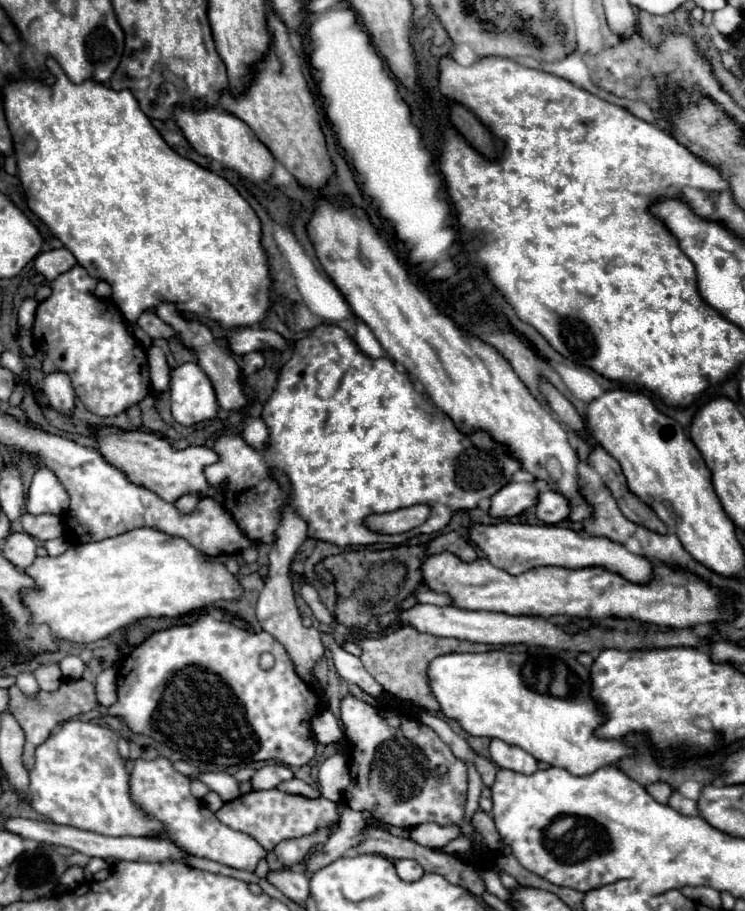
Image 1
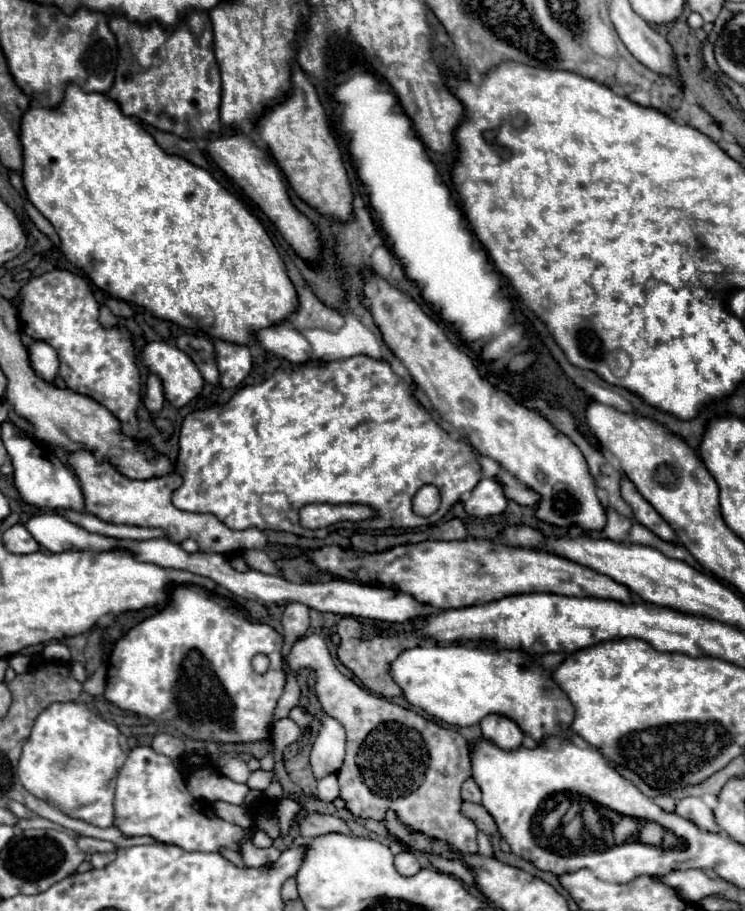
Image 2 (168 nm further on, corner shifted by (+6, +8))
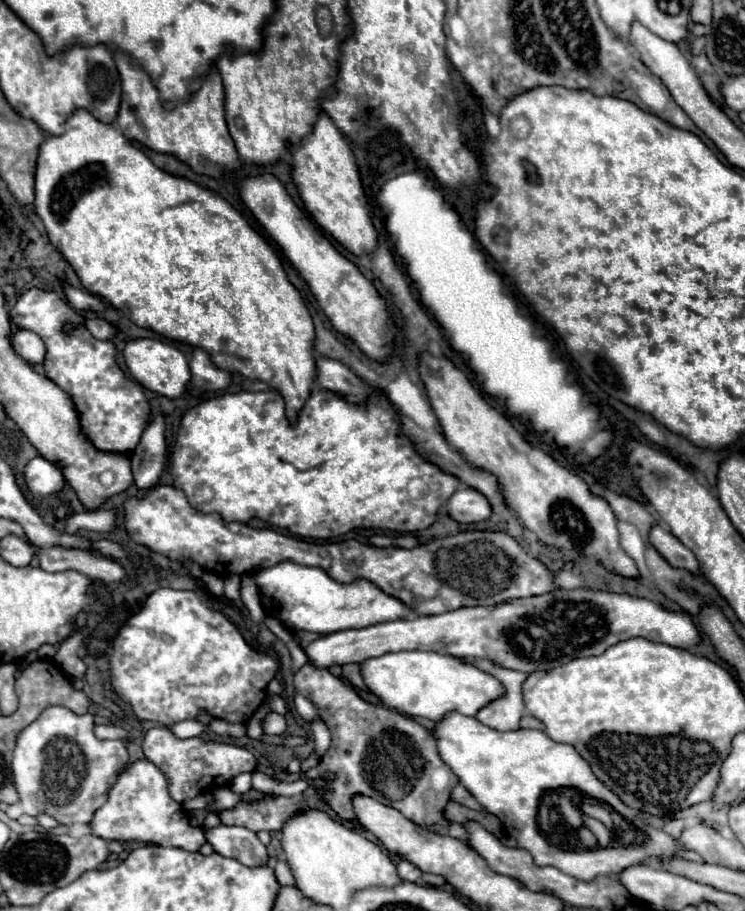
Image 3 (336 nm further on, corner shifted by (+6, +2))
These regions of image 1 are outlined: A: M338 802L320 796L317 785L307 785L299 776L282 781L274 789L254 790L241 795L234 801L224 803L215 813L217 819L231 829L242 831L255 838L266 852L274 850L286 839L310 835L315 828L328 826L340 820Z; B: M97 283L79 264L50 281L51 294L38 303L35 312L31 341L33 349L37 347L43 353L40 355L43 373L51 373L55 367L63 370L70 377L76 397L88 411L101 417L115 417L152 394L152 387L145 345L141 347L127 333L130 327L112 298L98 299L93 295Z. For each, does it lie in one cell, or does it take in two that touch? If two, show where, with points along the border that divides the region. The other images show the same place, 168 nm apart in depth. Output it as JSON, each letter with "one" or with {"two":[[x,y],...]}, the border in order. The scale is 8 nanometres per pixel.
{"A":{"two":[[274,789],[277,788],[283,792],[300,794],[311,798],[320,796]]},"B":"one"}

